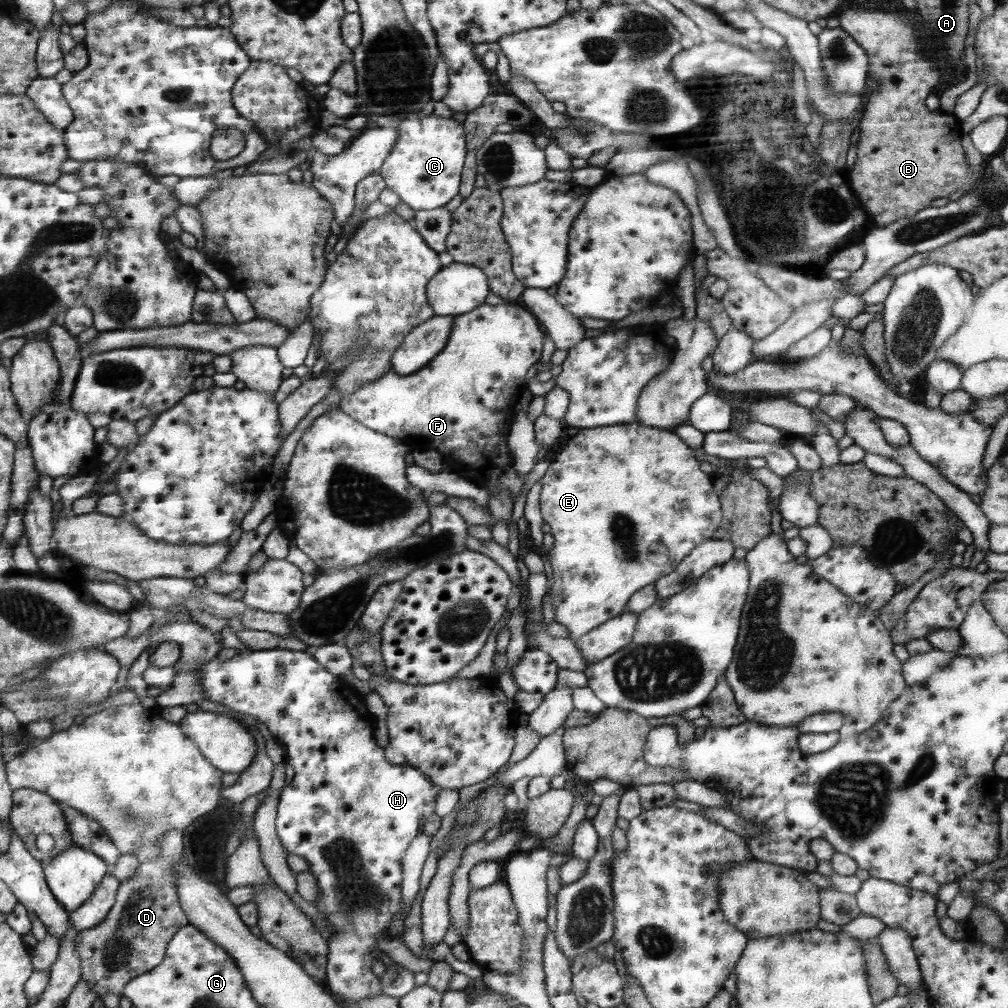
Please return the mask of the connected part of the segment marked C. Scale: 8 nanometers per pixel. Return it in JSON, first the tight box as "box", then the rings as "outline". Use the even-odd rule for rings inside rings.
{"box":[377,113,467,210],"outline":[[[433,113],[416,115],[399,121],[395,142],[377,173],[384,179],[384,186],[395,191],[400,202],[408,204],[409,208],[433,210],[459,194],[459,172],[464,168],[466,154],[467,137],[461,118],[439,118]]]}

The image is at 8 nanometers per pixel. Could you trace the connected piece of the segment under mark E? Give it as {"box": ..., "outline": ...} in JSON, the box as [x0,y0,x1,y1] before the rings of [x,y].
{"box":[538,421,722,640],"outline":[[[637,421],[608,427],[578,429],[576,434],[569,437],[567,444],[555,454],[548,469],[540,478],[542,487],[538,496],[538,503],[543,522],[549,526],[549,532],[554,540],[551,550],[547,552],[553,576],[550,603],[555,611],[554,621],[565,626],[569,631],[567,638],[575,640],[578,636],[591,631],[592,628],[599,627],[606,620],[623,613],[624,604],[632,592],[643,588],[646,584],[655,583],[657,579],[668,575],[669,572],[675,570],[677,564],[693,548],[712,538],[716,528],[720,526],[722,510],[719,510],[717,494],[713,492],[711,474],[701,474],[699,463],[700,461],[695,457],[692,449],[676,433],[650,427]]]}

